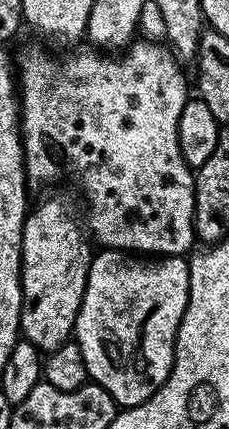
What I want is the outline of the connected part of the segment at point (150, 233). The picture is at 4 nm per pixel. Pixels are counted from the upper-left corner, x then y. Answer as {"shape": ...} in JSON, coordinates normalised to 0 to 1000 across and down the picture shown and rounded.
{"shape":[[[607,89],[533,126],[454,126],[432,117],[393,117],[397,121],[328,121],[297,140],[236,140],[214,124],[183,121],[170,112],[92,114],[83,140],[74,131],[74,231],[100,322],[100,385],[118,392],[118,424],[135,434],[240,429],[288,406],[293,392],[310,399],[314,415],[345,420],[345,438],[362,445],[367,462],[380,464],[371,531],[419,571],[467,583],[655,592],[677,601],[699,597],[812,599],[838,585],[834,566],[856,566],[860,559],[852,545],[852,403],[808,378],[782,329],[790,256],[808,256],[825,231],[817,177],[799,170],[803,152],[786,147],[742,110],[699,103]]]}

